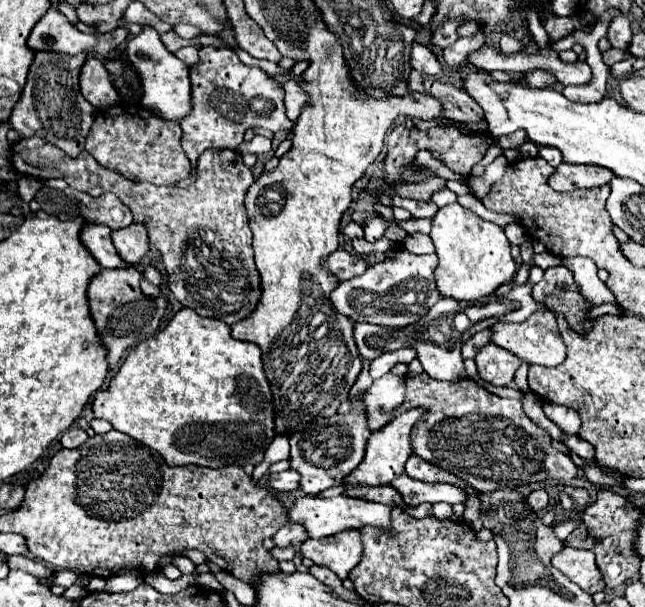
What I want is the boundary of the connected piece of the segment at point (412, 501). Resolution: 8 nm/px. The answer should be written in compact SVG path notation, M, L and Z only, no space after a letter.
M407 473L397 477L397 481L391 483L393 489L401 493L401 499L407 507L417 507L425 501L437 503L437 501L447 501L447 503L465 503L465 491L455 487L455 485L445 485L445 483L421 483L409 479Z

